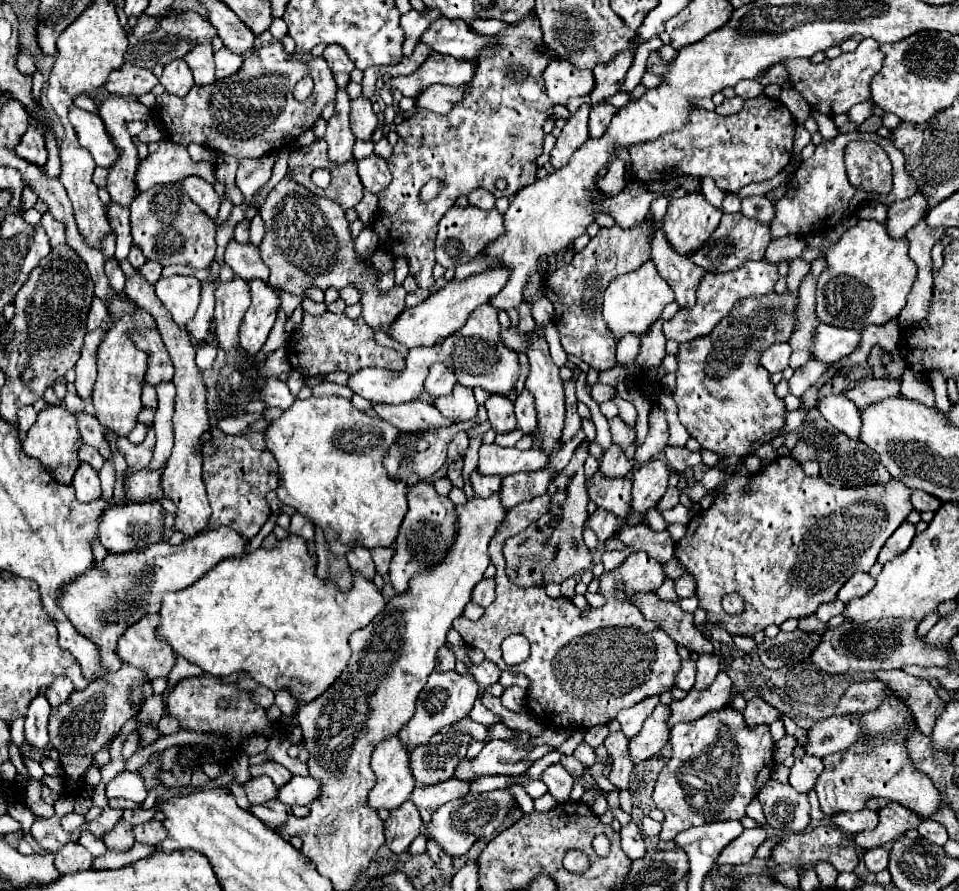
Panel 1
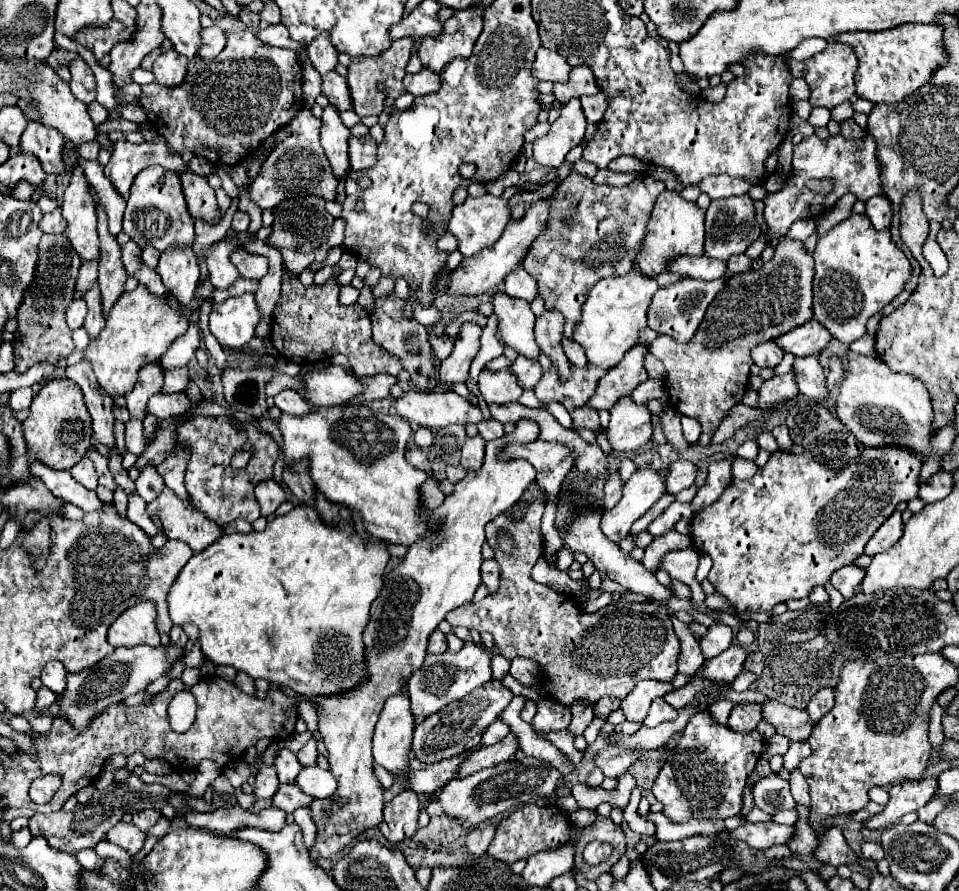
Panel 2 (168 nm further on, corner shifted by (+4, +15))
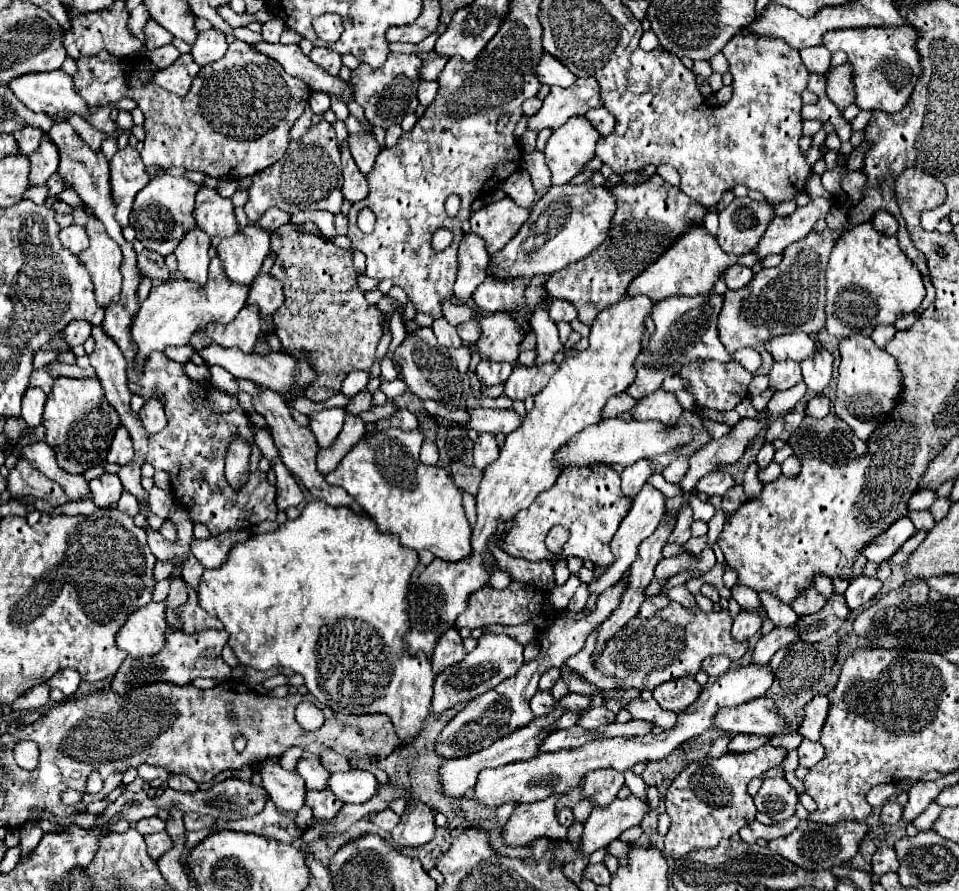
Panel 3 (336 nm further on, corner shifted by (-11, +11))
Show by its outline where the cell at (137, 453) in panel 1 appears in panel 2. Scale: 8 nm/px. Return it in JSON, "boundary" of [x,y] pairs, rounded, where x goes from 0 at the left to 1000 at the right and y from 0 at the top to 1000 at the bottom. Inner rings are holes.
{"boundary":[[[141,552],[133,559],[133,570],[131,580],[146,590],[156,603],[167,599],[170,595],[165,594],[153,577],[152,562]]]}

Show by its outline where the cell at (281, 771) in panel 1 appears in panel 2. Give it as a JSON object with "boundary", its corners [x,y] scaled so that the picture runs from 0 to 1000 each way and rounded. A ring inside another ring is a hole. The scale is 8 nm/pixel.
{"boundary":[[[294,840],[288,844],[288,851],[286,851],[286,860],[290,864],[290,873],[294,880],[304,880],[307,873],[311,871],[315,857],[309,853],[309,846]]]}

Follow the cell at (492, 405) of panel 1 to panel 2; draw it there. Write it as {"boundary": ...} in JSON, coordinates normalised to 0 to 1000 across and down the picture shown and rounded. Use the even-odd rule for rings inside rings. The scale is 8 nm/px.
{"boundary":[[[530,413],[521,415],[521,418],[503,415],[498,431],[501,431],[501,440],[509,453],[538,451],[544,442],[538,426],[534,426],[534,418]]]}

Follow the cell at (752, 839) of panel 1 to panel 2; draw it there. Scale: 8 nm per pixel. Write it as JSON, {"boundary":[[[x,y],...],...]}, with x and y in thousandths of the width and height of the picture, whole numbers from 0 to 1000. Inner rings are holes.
{"boundary":[[[805,920],[803,923],[788,923],[788,925],[776,923],[774,927],[761,932],[761,936],[767,943],[778,945],[786,954],[797,954],[797,952],[803,952],[805,947],[820,947],[828,936],[828,929],[805,923]]]}

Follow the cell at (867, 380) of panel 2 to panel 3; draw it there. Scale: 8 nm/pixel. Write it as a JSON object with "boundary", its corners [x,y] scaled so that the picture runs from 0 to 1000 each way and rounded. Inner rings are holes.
{"boundary":[[[883,377],[875,384],[875,422],[873,422],[873,440],[869,447],[869,465],[883,474],[892,489],[904,494],[908,485],[929,465],[933,458],[933,447],[940,440],[940,422],[935,418],[933,402],[925,397],[921,391],[912,388],[912,384],[904,377]]]}

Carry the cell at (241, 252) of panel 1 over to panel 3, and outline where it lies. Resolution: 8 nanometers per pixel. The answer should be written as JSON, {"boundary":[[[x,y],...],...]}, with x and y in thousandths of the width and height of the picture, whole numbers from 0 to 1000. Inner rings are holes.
{"boundary":[[[270,308],[262,319],[258,341],[266,341],[270,346],[272,357],[281,357],[293,346],[295,337],[295,319],[291,319],[291,314],[281,308]]]}

